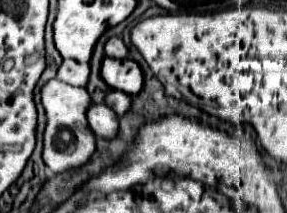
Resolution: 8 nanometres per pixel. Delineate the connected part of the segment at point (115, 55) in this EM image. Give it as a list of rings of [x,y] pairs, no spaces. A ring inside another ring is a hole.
[[[111,37],[105,45],[105,53],[107,57],[111,59],[127,59],[129,57],[129,51],[125,47],[125,43],[119,39],[119,37]]]

